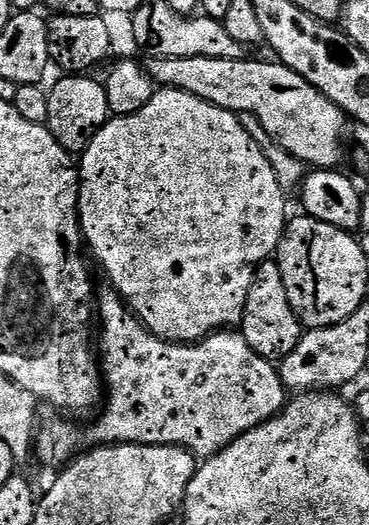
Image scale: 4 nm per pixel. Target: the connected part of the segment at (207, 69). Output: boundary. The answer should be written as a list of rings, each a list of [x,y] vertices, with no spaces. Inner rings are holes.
[[[149,57],[147,68],[149,76],[158,86],[166,89],[178,89],[187,91],[191,95],[199,95],[199,99],[207,99],[207,103],[215,103],[215,107],[229,109],[235,114],[251,112],[258,117],[266,129],[267,135],[272,137],[282,149],[305,162],[306,166],[313,169],[337,169],[341,161],[341,148],[345,145],[345,113],[331,99],[319,92],[303,75],[299,75],[293,69],[278,63],[269,61],[245,61],[246,59],[207,59],[206,57],[188,57],[187,59],[175,59],[174,57]]]

